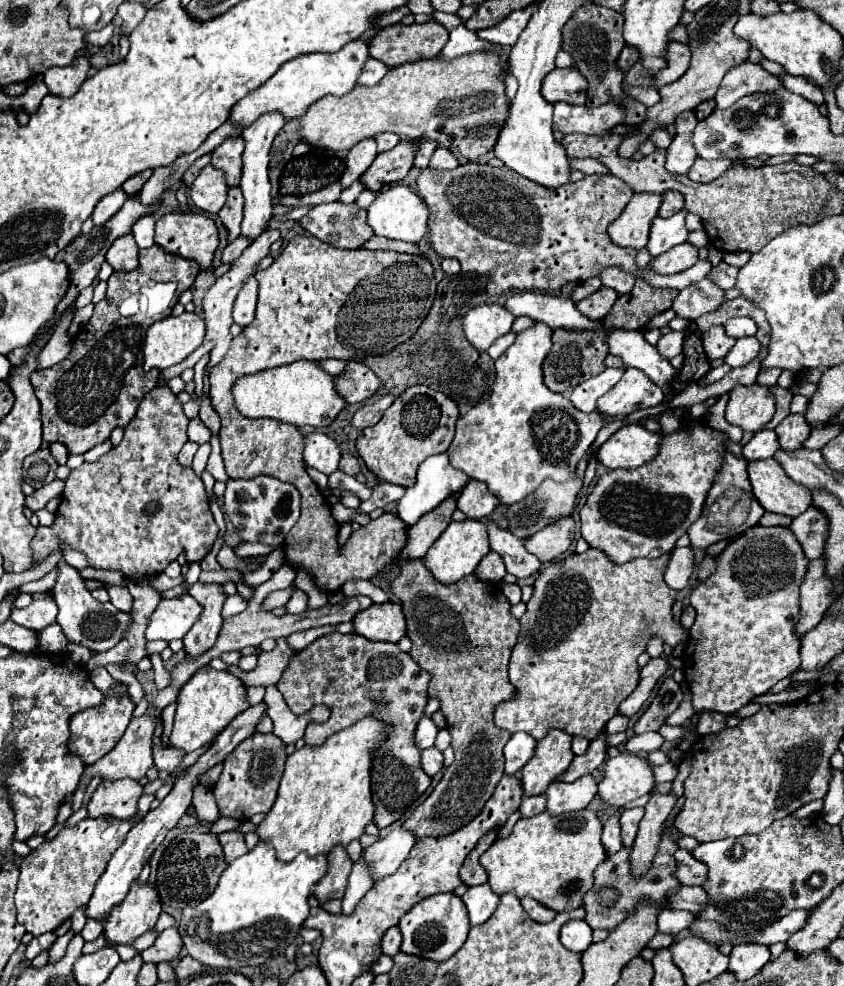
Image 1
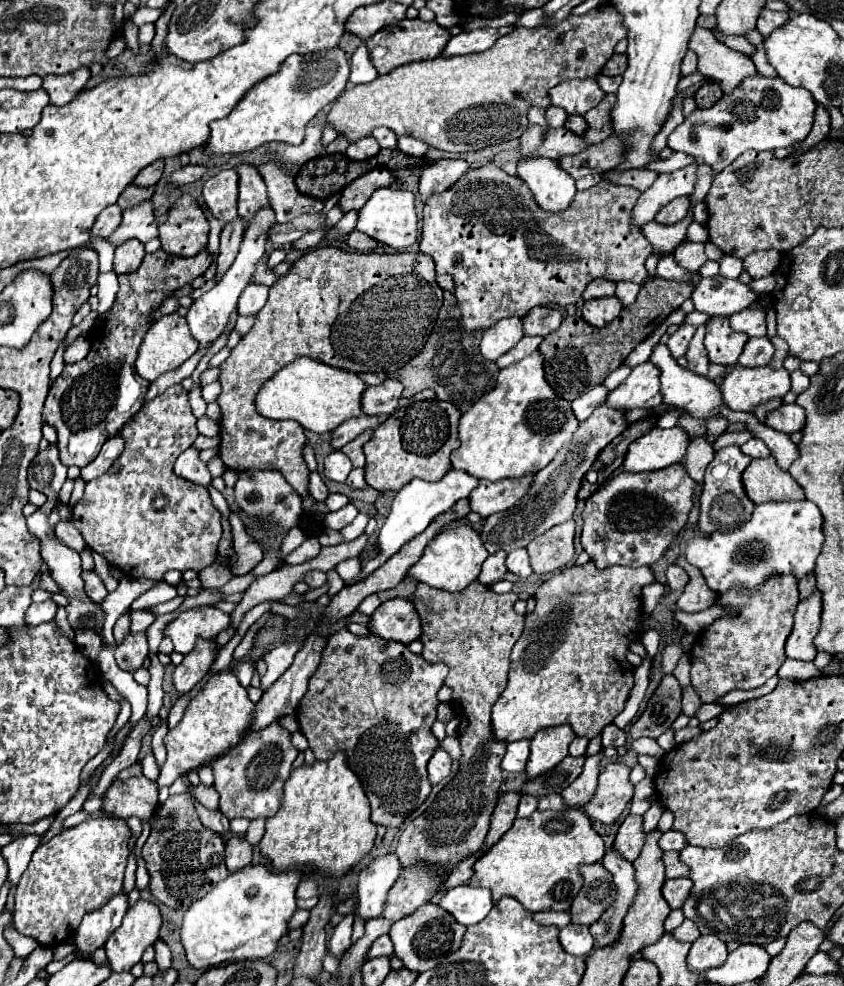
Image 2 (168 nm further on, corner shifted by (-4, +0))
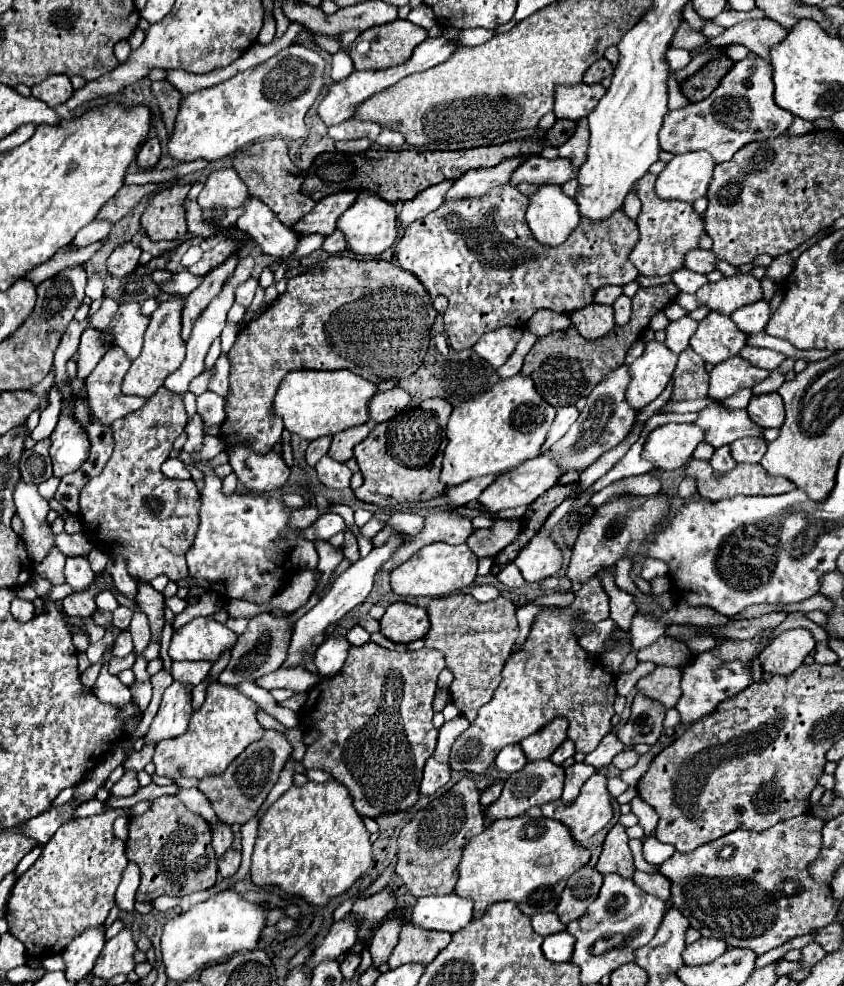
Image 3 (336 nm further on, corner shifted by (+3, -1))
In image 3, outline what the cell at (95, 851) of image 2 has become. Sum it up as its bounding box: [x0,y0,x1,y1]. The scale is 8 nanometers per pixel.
[5,808,129,960]

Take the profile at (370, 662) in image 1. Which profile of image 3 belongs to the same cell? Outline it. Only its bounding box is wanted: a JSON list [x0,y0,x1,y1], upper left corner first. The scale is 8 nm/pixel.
[299,642,445,818]

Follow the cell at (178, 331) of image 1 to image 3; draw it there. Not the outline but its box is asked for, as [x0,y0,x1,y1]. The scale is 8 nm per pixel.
[121,298,185,398]

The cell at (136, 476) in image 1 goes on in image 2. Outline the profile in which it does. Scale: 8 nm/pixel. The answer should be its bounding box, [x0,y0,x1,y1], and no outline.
[70,385,222,581]

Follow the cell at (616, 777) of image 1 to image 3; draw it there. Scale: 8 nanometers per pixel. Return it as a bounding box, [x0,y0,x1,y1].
[541,774,613,844]

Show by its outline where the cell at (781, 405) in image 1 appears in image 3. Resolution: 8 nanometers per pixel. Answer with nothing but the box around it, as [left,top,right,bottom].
[683,458,795,500]

